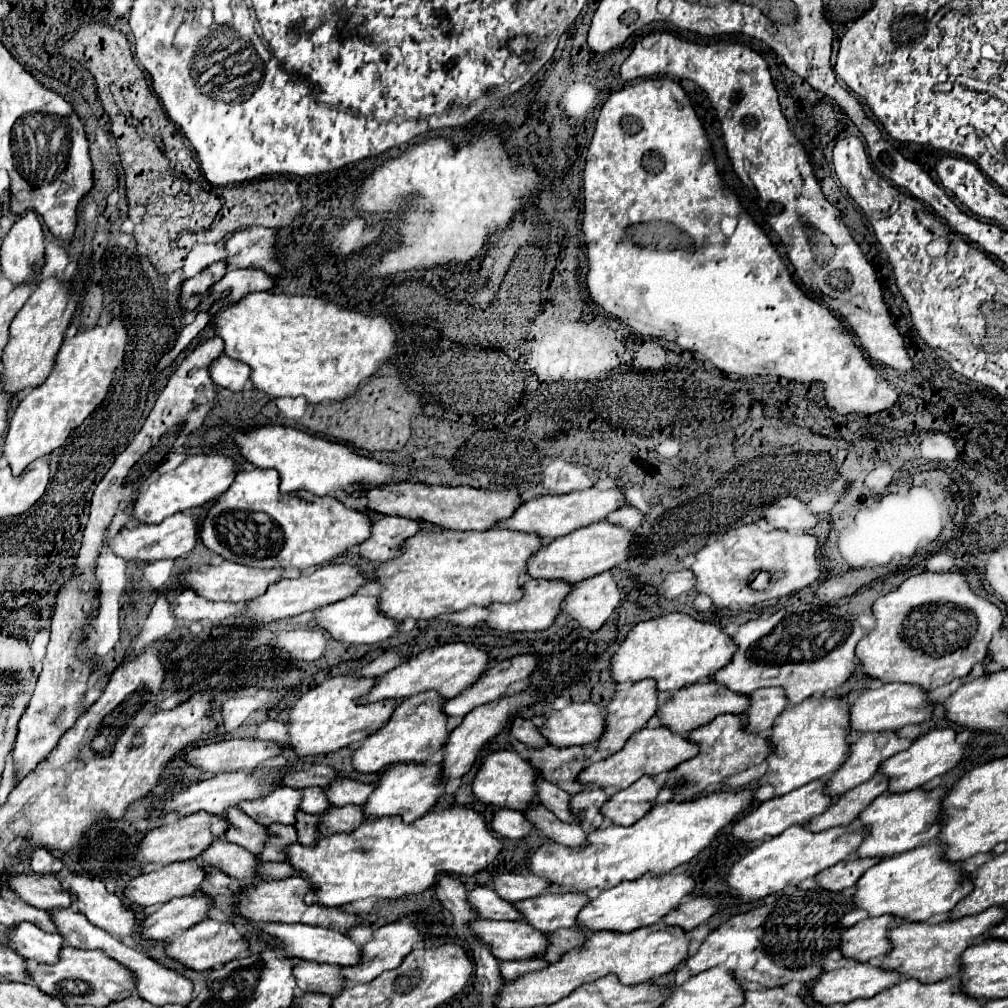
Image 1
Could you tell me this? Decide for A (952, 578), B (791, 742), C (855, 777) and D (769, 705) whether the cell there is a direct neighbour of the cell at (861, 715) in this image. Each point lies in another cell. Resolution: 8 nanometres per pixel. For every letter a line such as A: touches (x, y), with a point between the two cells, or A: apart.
A: touches (907, 683)
B: touches (848, 716)
C: touches (876, 731)
D: apart

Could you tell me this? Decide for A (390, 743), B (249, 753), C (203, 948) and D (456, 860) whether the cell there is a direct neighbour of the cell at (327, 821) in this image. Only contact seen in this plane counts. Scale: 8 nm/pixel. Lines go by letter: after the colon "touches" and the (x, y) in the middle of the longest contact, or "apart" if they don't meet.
A: apart
B: apart
C: apart
D: touches (343, 831)

